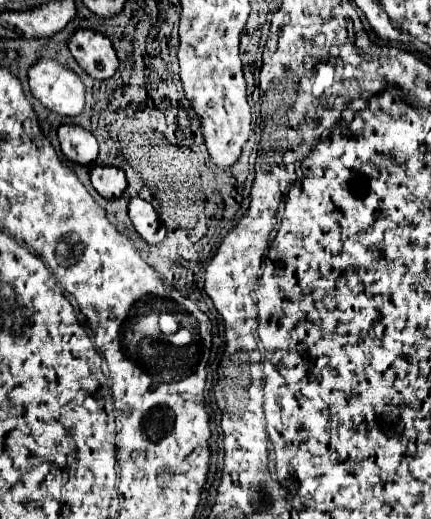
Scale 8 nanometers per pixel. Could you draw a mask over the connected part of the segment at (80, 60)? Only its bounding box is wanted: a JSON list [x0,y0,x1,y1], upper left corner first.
[67,28,117,78]

